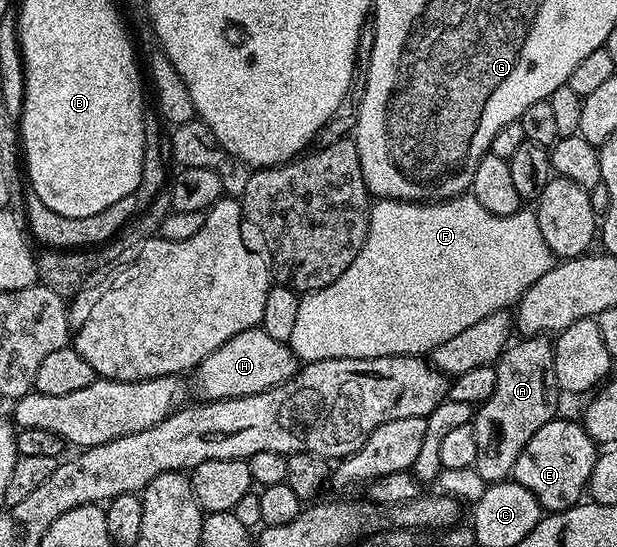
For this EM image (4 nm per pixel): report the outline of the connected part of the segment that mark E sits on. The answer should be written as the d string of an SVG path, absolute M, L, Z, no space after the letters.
M556 417L550 419L521 449L517 465L513 465L510 478L520 483L539 502L544 512L564 511L584 498L591 482L593 465L597 458L597 444L591 440L582 422Z

